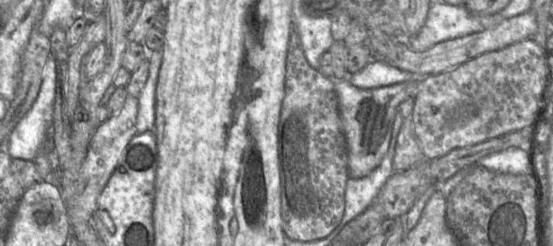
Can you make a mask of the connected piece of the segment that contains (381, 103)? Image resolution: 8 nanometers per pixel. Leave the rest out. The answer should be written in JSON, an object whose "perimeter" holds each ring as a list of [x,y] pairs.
{"perimeter":[[[420,78],[373,89],[360,89],[347,80],[332,80],[339,102],[342,130],[347,147],[348,178],[370,174],[382,161],[391,139],[394,116],[400,103],[414,98]]]}

